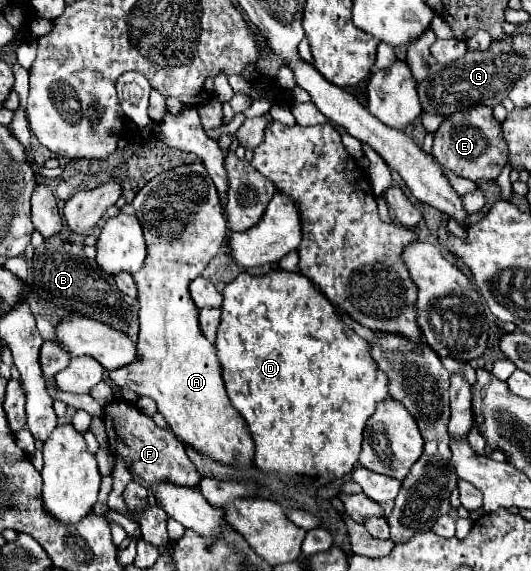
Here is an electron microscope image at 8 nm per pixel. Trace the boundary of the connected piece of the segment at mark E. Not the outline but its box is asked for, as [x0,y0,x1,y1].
[432,106,508,182]

